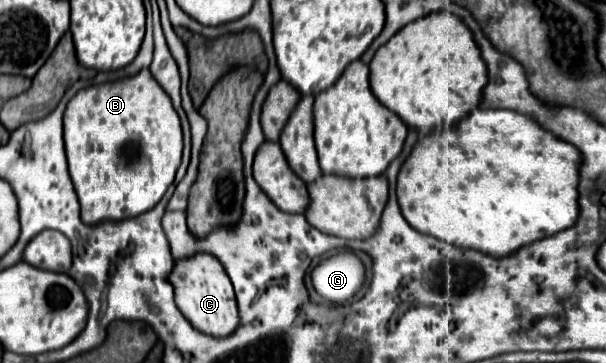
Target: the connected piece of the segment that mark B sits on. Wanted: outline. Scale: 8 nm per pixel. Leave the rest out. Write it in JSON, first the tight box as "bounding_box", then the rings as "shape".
{"bounding_box":[64,70,182,226],"shape":[[[148,70],[138,72],[132,78],[124,78],[112,84],[102,84],[102,86],[90,86],[86,90],[80,90],[66,106],[64,112],[64,144],[66,144],[66,156],[68,156],[68,166],[70,166],[70,178],[74,182],[78,200],[80,200],[80,208],[82,208],[82,222],[88,226],[98,226],[102,222],[120,222],[126,218],[136,218],[148,210],[152,210],[160,198],[166,194],[168,186],[174,182],[176,170],[180,168],[182,162],[182,130],[180,130],[180,118],[176,114],[176,110],[172,108],[172,102],[168,100],[168,94],[160,88],[160,84],[156,84],[156,80],[152,80],[152,74]]]}

